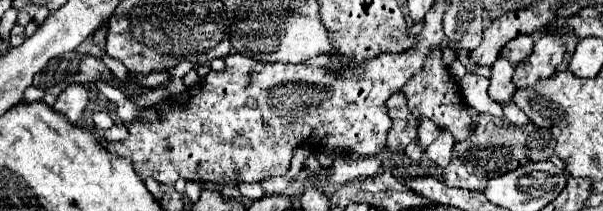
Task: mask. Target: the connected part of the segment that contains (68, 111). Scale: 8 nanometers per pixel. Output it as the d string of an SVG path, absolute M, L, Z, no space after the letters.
M70 85L66 91L60 93L52 109L56 113L62 113L74 125L80 119L86 105L88 105L88 91L82 85Z

